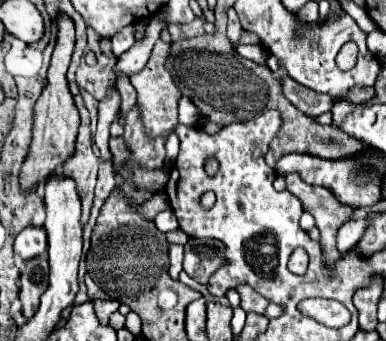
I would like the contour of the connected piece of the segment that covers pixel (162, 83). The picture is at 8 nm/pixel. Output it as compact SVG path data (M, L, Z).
M163 40L155 42L153 46L153 54L147 62L147 66L137 72L137 74L131 74L129 80L133 84L133 88L137 90L137 100L141 104L141 118L143 118L143 124L145 128L149 130L151 136L159 136L159 134L165 134L169 132L175 124L177 124L177 102L181 98L181 90L175 86L169 70L165 68L165 62L171 54L171 46L165 44Z

